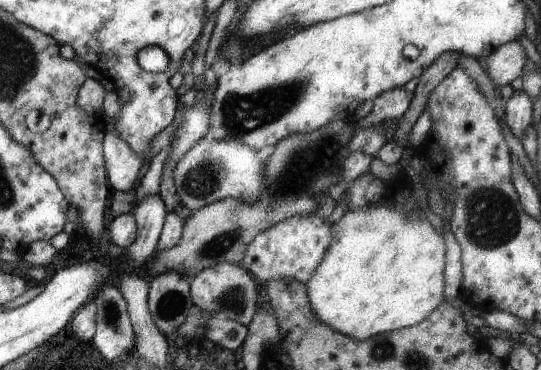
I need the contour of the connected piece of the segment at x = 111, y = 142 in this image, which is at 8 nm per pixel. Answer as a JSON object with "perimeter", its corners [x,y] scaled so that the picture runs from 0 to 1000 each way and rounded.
{"perimeter":[[[200,330],[198,373],[192,376],[192,422],[198,424],[200,486],[211,516],[237,519],[248,511],[264,422],[248,411],[240,392],[222,373],[213,341]]]}

